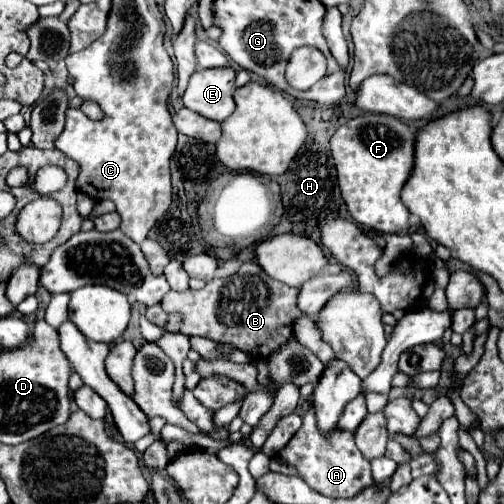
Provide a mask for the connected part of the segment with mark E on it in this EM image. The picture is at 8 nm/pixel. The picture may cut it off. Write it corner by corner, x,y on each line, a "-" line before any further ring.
231,67
219,69
197,69
183,95
187,109
199,113
201,117
213,121
225,121
233,109
235,91
235,71

